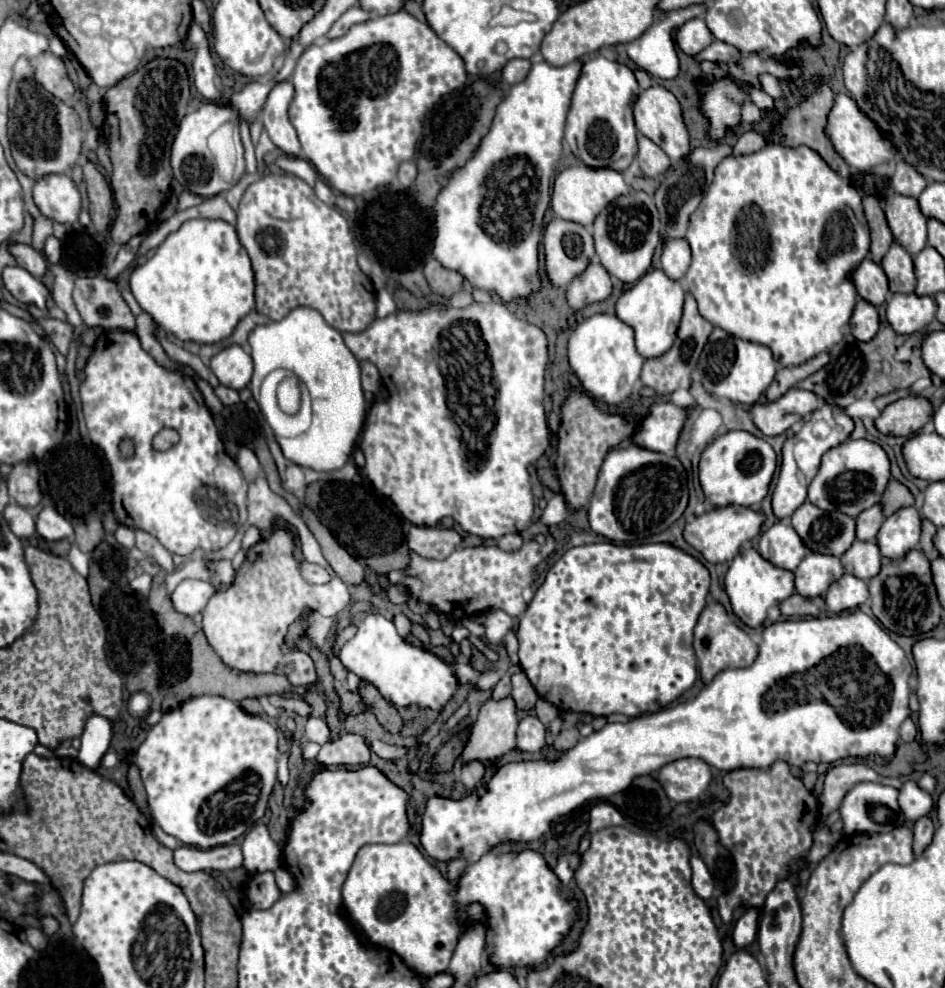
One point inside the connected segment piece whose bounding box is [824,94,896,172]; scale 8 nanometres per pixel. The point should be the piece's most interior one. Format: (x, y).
(858, 143)

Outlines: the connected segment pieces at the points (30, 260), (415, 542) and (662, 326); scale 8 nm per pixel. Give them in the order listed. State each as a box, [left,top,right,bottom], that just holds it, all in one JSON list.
[[10,244,48,278],[408,526,462,560],[616,270,684,358]]

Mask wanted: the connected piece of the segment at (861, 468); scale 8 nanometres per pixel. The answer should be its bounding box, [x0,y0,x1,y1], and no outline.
[808,440,890,518]

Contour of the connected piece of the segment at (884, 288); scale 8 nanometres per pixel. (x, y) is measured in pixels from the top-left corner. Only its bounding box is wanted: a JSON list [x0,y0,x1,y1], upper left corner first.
[850,258,890,306]

